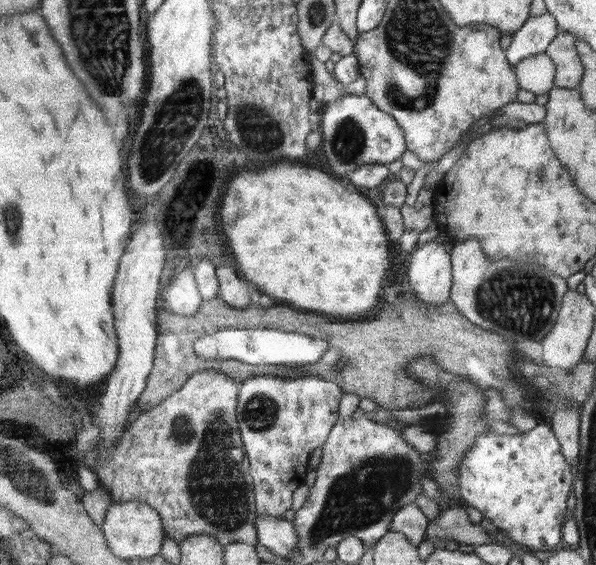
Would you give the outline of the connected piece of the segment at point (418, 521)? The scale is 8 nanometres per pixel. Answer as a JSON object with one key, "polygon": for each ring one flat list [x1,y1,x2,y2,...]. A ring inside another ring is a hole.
{"polygon":[[404,505,392,516,389,523,389,531,397,531,414,546,424,540,427,517,420,512,416,505]]}

